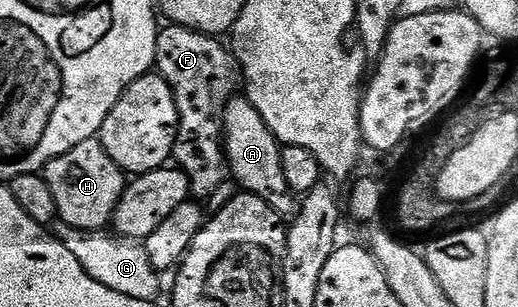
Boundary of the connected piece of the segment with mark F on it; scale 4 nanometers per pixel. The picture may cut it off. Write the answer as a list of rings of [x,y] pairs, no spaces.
[[[178,25],[160,26],[154,70],[173,89],[179,128],[175,134],[173,163],[191,182],[191,195],[207,201],[217,185],[228,182],[227,156],[223,153],[223,110],[236,94],[237,67],[233,55],[214,35]]]

